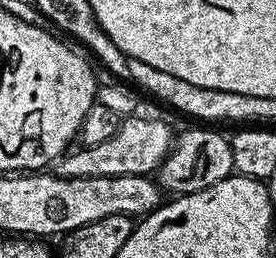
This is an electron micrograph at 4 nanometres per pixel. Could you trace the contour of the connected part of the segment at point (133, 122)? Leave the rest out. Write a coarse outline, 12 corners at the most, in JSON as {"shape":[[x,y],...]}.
{"shape":[[130,118],[104,144],[71,149],[62,178],[153,175],[172,133]]}

